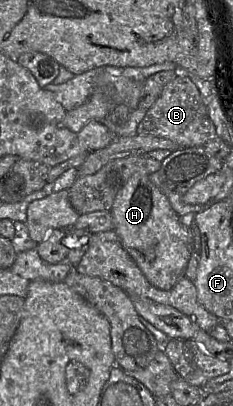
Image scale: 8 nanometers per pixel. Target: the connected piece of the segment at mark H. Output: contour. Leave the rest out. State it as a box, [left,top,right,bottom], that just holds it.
[110,175,192,290]

